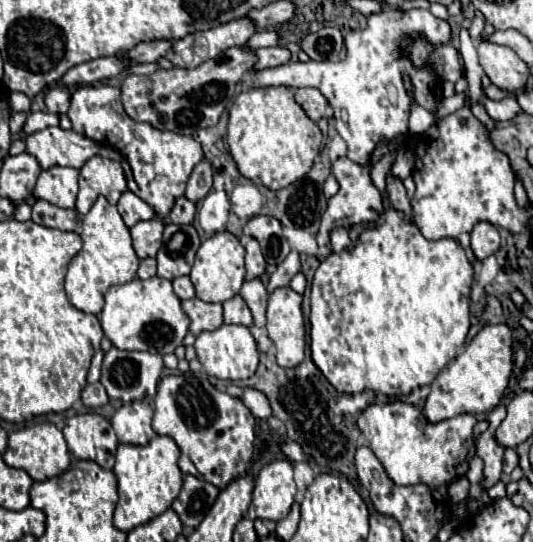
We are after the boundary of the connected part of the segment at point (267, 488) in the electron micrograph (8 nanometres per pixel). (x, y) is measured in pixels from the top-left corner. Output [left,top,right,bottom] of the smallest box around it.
[249,460,295,520]

